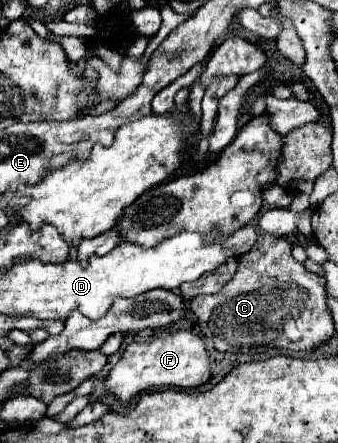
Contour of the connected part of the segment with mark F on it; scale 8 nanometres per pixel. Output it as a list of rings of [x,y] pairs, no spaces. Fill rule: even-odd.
[[[179,330],[175,334],[165,334],[159,338],[151,338],[147,342],[131,342],[127,344],[121,360],[113,366],[105,380],[105,390],[119,402],[129,404],[139,392],[147,388],[197,388],[209,380],[209,354],[205,350],[205,342],[187,330]]]

